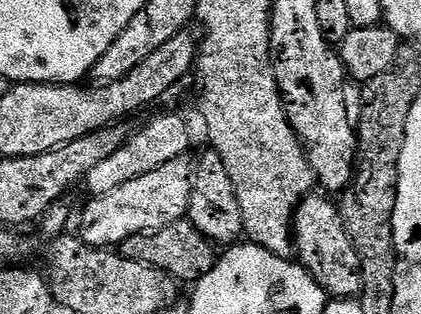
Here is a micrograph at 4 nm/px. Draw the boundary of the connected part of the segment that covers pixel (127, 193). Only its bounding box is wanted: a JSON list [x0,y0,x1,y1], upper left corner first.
[77,158,193,250]

